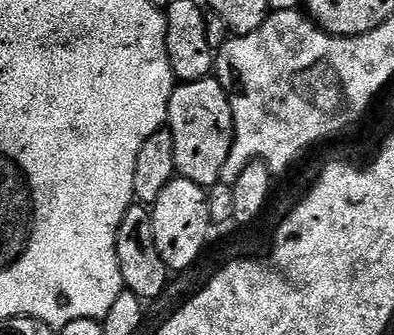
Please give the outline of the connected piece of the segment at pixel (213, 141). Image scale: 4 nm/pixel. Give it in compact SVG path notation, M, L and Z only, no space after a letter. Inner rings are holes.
M215 77L173 86L172 96L168 102L166 127L172 133L176 175L181 179L194 181L194 185L205 189L221 182L220 173L226 169L228 153L232 148L232 110L228 105L227 92Z

